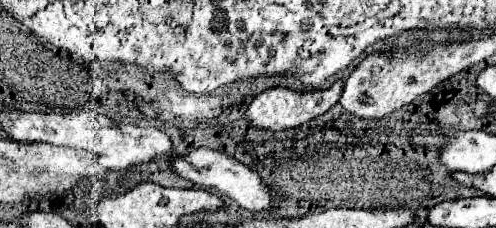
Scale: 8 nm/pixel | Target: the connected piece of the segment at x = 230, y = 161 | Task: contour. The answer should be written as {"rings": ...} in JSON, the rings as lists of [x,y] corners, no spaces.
{"rings":[[[192,148],[192,152],[184,158],[172,158],[172,166],[174,166],[176,174],[180,174],[182,178],[186,178],[186,180],[190,180],[198,186],[214,188],[214,190],[222,192],[224,196],[232,198],[234,202],[238,202],[238,206],[250,210],[250,212],[266,212],[266,210],[278,208],[278,204],[274,204],[272,190],[260,180],[260,176],[254,170],[250,170],[242,162],[238,162],[232,156],[226,156],[218,150]]]}

